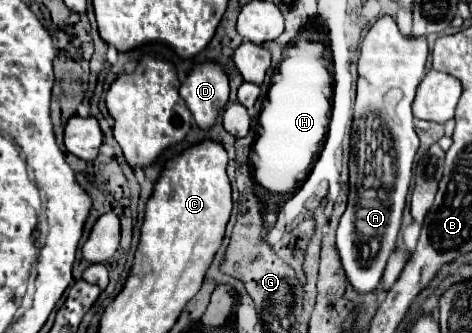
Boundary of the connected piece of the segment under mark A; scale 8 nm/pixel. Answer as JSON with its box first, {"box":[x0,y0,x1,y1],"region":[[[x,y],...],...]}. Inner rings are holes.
{"box":[336,16,426,294],"region":[[[390,16],[376,20],[360,44],[350,152],[350,194],[346,212],[336,230],[336,248],[342,268],[358,294],[370,294],[378,288],[386,262],[396,248],[412,166],[420,144],[410,106],[424,76],[426,56],[426,38],[404,38]]]}

